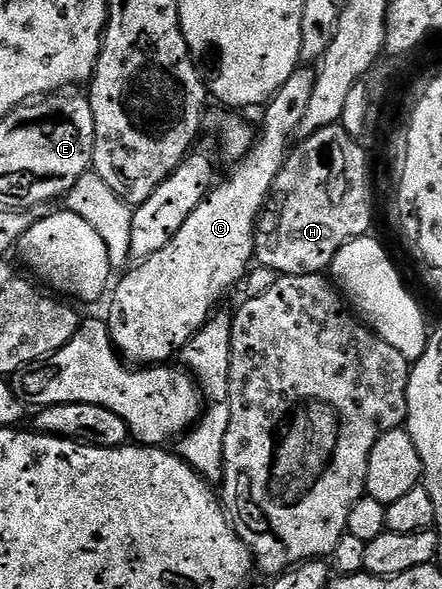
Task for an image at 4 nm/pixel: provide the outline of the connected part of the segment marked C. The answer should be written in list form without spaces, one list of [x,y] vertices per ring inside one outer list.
[[[299,68],[294,75],[288,80],[284,80],[284,84],[275,94],[270,97],[270,101],[266,103],[262,114],[262,130],[257,131],[254,139],[254,147],[246,153],[246,157],[237,163],[238,166],[231,172],[230,178],[226,178],[217,183],[214,189],[207,194],[205,200],[196,208],[196,212],[192,212],[192,216],[188,216],[188,220],[184,220],[184,228],[180,228],[180,232],[176,232],[176,236],[172,236],[172,240],[168,240],[168,244],[164,244],[164,248],[160,248],[160,252],[156,252],[156,256],[148,256],[141,259],[137,263],[135,270],[127,269],[122,279],[117,279],[116,285],[113,287],[112,295],[114,299],[110,302],[110,318],[108,317],[108,325],[110,327],[110,338],[114,341],[114,349],[127,363],[133,364],[138,368],[149,368],[159,364],[166,364],[171,361],[170,357],[177,355],[192,340],[192,336],[200,328],[204,328],[206,321],[219,309],[218,301],[233,288],[234,285],[241,283],[245,279],[248,271],[251,269],[252,263],[255,261],[254,256],[254,227],[258,224],[258,215],[261,214],[263,206],[266,204],[270,188],[278,173],[284,168],[287,158],[290,156],[292,143],[295,141],[300,126],[300,120],[304,118],[304,112],[308,110],[308,100],[312,100],[312,88],[314,87],[315,71],[310,68]]]

